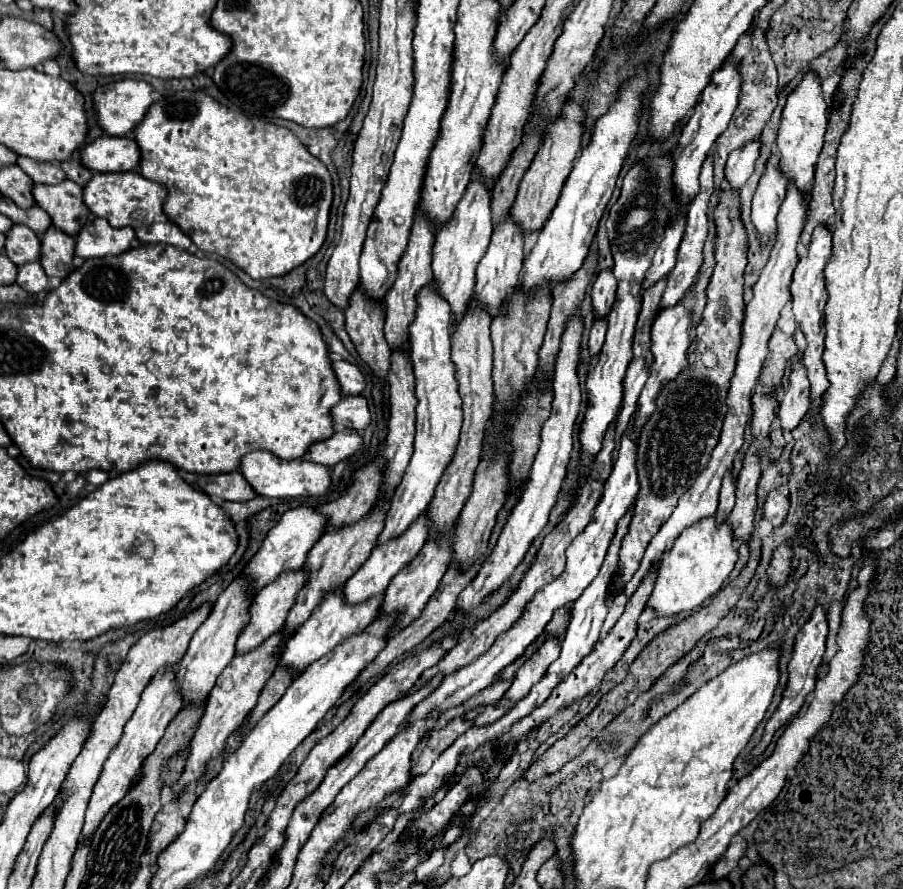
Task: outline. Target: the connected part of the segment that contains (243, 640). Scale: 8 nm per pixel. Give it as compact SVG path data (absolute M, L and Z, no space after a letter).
M297 569L297 571L287 571L287 573L281 573L273 583L265 585L265 589L261 589L261 593L257 593L253 605L251 605L251 621L249 625L245 627L245 631L239 635L237 639L237 655L245 655L249 653L253 647L261 645L261 641L265 641L271 633L275 633L277 629L283 627L287 615L289 615L289 609L293 607L293 601L297 601L297 593L303 589L307 581L307 575L303 569Z

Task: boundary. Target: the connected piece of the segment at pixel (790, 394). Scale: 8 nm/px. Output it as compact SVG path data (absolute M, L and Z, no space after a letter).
M801 351L795 357L793 371L789 377L791 385L789 385L785 397L781 399L779 413L777 413L779 425L783 431L793 431L809 411L809 381L805 377L805 369L801 369L799 357L801 357Z

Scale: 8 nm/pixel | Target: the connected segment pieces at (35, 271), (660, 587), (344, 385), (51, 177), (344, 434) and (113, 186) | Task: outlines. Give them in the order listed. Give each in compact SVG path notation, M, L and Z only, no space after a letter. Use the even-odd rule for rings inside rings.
M39 263L29 265L17 265L17 281L21 289L27 293L45 293L49 291L49 281L45 279L45 273Z
M727 471L723 477L723 485L721 485L717 517L705 517L703 521L697 521L695 525L685 529L675 539L675 545L671 547L671 551L667 551L667 555L661 559L655 587L647 601L649 607L659 611L659 617L675 615L675 613L683 613L683 611L693 613L695 609L701 607L701 603L705 599L709 599L723 587L725 579L733 571L737 557L739 557L739 553L735 549L733 527L729 523L721 523L727 519L733 505L735 505L735 481L733 481L733 473ZM715 519L721 525L717 525Z
M335 361L333 371L337 375L343 395L359 395L365 389L363 373L355 365L351 365L349 361Z
M17 157L17 165L33 179L33 183L61 183L65 173L55 163L33 161L29 157Z
M341 429L335 431L329 439L325 441L317 441L307 449L307 459L319 465L335 465L339 461L343 461L345 457L351 457L353 453L361 451L361 435L353 429Z
M95 173L83 189L83 203L89 213L97 217L105 217L113 227L133 227L151 225L159 219L161 205L165 201L165 189L153 181L145 181L139 173Z

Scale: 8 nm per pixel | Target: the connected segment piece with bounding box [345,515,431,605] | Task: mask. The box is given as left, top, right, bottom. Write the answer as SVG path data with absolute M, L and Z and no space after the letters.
M423 515L423 517L417 517L417 521L413 521L413 525L409 525L409 529L397 537L393 537L391 541L385 541L381 545L377 545L373 549L373 553L369 555L369 559L359 567L359 571L347 579L345 583L345 599L347 603L355 605L355 603L361 603L365 599L369 599L371 595L377 595L377 593L383 593L389 585L389 581L397 575L399 569L403 569L419 551L421 547L425 545L427 541L427 533L429 533L429 517Z

